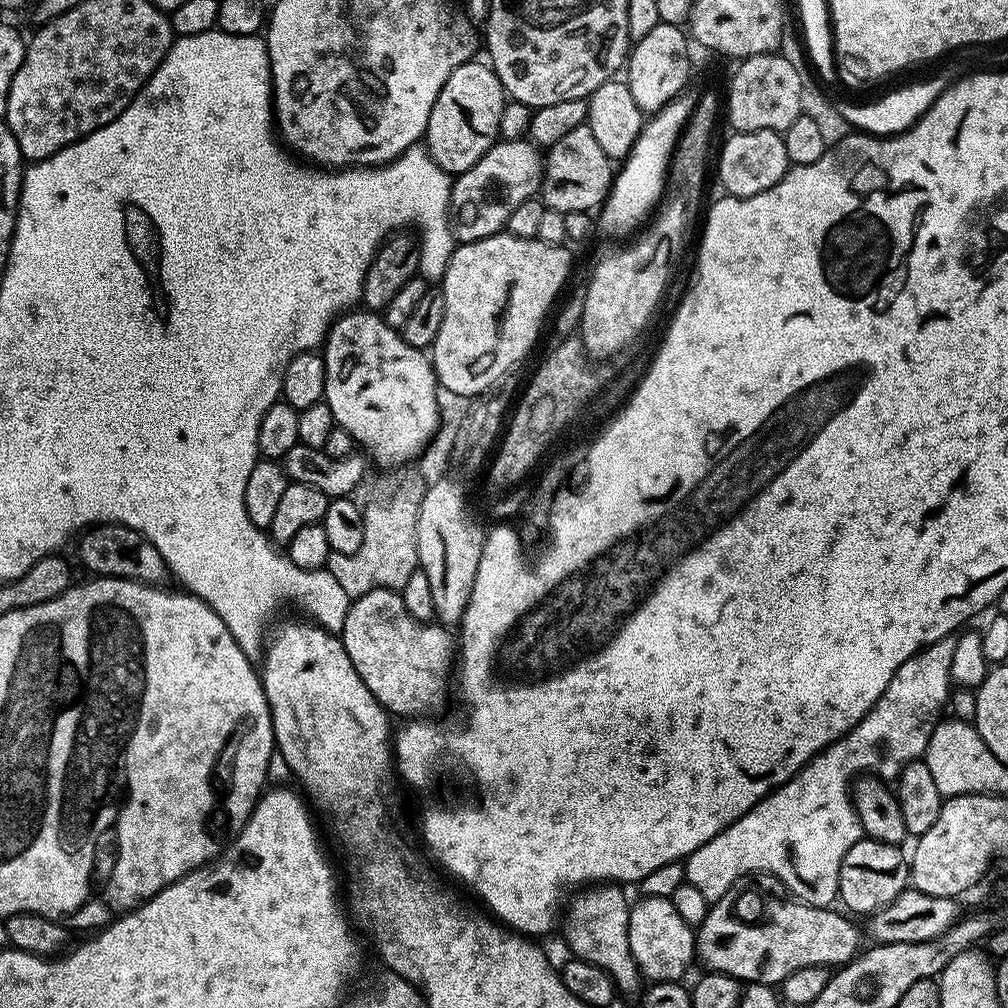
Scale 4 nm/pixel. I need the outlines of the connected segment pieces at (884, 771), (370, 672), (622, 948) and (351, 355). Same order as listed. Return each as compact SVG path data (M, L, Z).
M950 635L902 662L882 698L878 698L878 702L869 710L866 718L858 722L858 726L851 728L842 739L836 740L815 756L792 780L759 800L751 812L710 838L706 846L698 846L698 850L687 856L684 864L687 883L693 884L704 899L714 902L722 898L726 890L730 890L739 876L751 876L753 872L762 871L778 877L785 889L805 904L812 904L816 908L835 905L840 895L842 858L846 858L846 850L850 850L850 846L862 838L860 819L852 803L851 787L854 778L861 774L875 774L885 782L892 782L907 764L925 755L931 732L942 719L940 711L943 708L945 711L950 700L950 689L953 687L950 658L954 658L955 645L956 636Z
M379 588L370 590L370 594L355 597L349 603L346 622L338 633L344 643L346 654L350 654L350 662L354 670L358 670L358 678L366 682L366 690L374 694L376 701L388 709L393 717L420 718L431 708L436 708L444 700L444 683L448 680L448 667L454 664L454 644L448 641L449 629L439 622L425 622L414 618L410 610L406 610L406 602L402 602L399 591L395 588Z
M605 882L599 886L588 886L577 891L576 896L566 908L564 920L564 936L568 939L568 948L577 960L594 962L594 966L602 966L606 974L610 974L621 993L641 991L642 977L640 968L634 962L634 954L630 954L630 938L628 937L628 909L630 900L624 897L625 889Z
M371 310L356 311L345 311L333 320L324 338L322 355L326 366L326 390L323 403L330 406L337 425L347 430L359 447L361 444L378 463L392 470L415 461L412 459L423 453L440 427L436 372L431 359L421 349L406 343L403 335L383 320L383 315Z

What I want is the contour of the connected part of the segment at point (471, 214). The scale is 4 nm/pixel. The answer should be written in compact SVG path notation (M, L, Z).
M504 140L490 150L470 170L459 173L452 182L452 197L448 215L453 237L461 244L469 244L505 231L510 214L521 202L533 199L544 180L544 156L531 140Z

